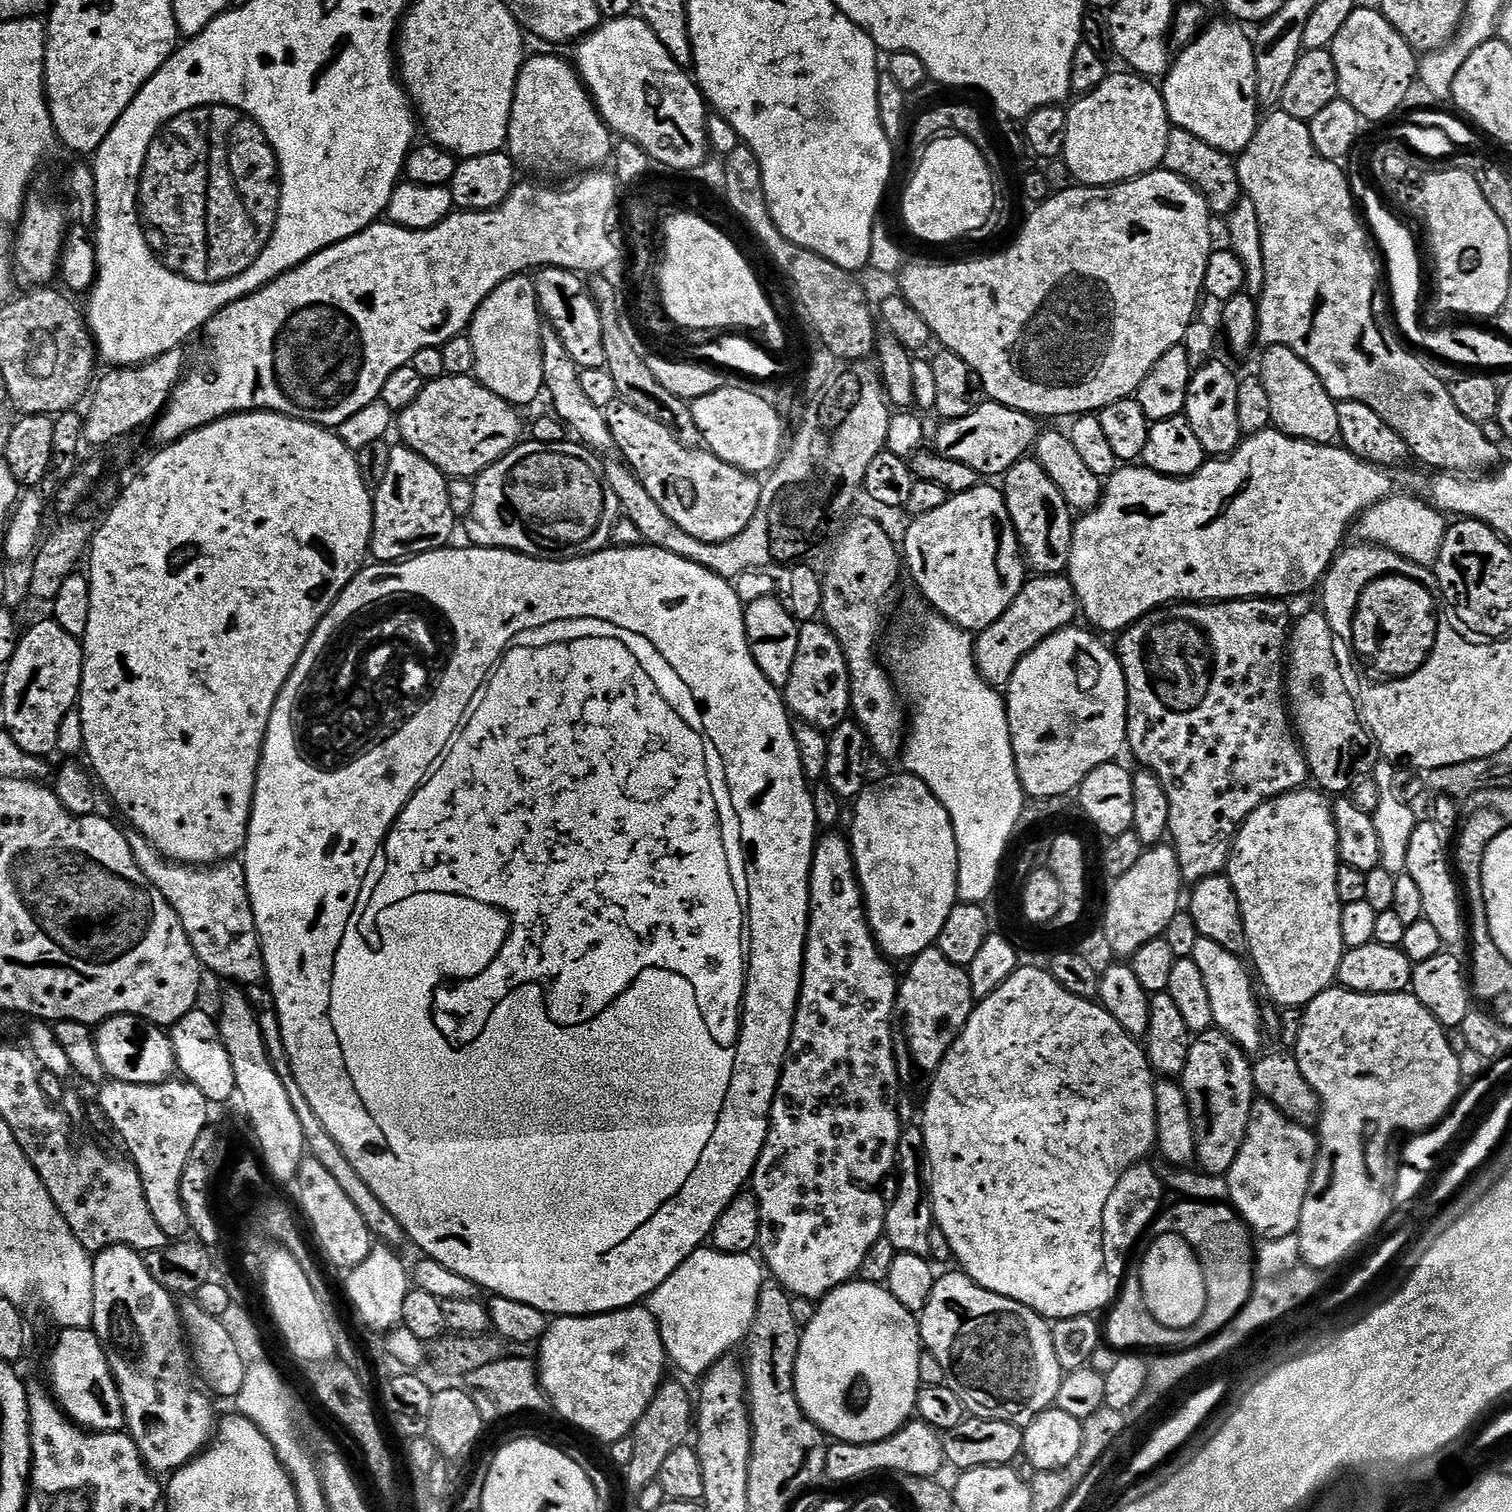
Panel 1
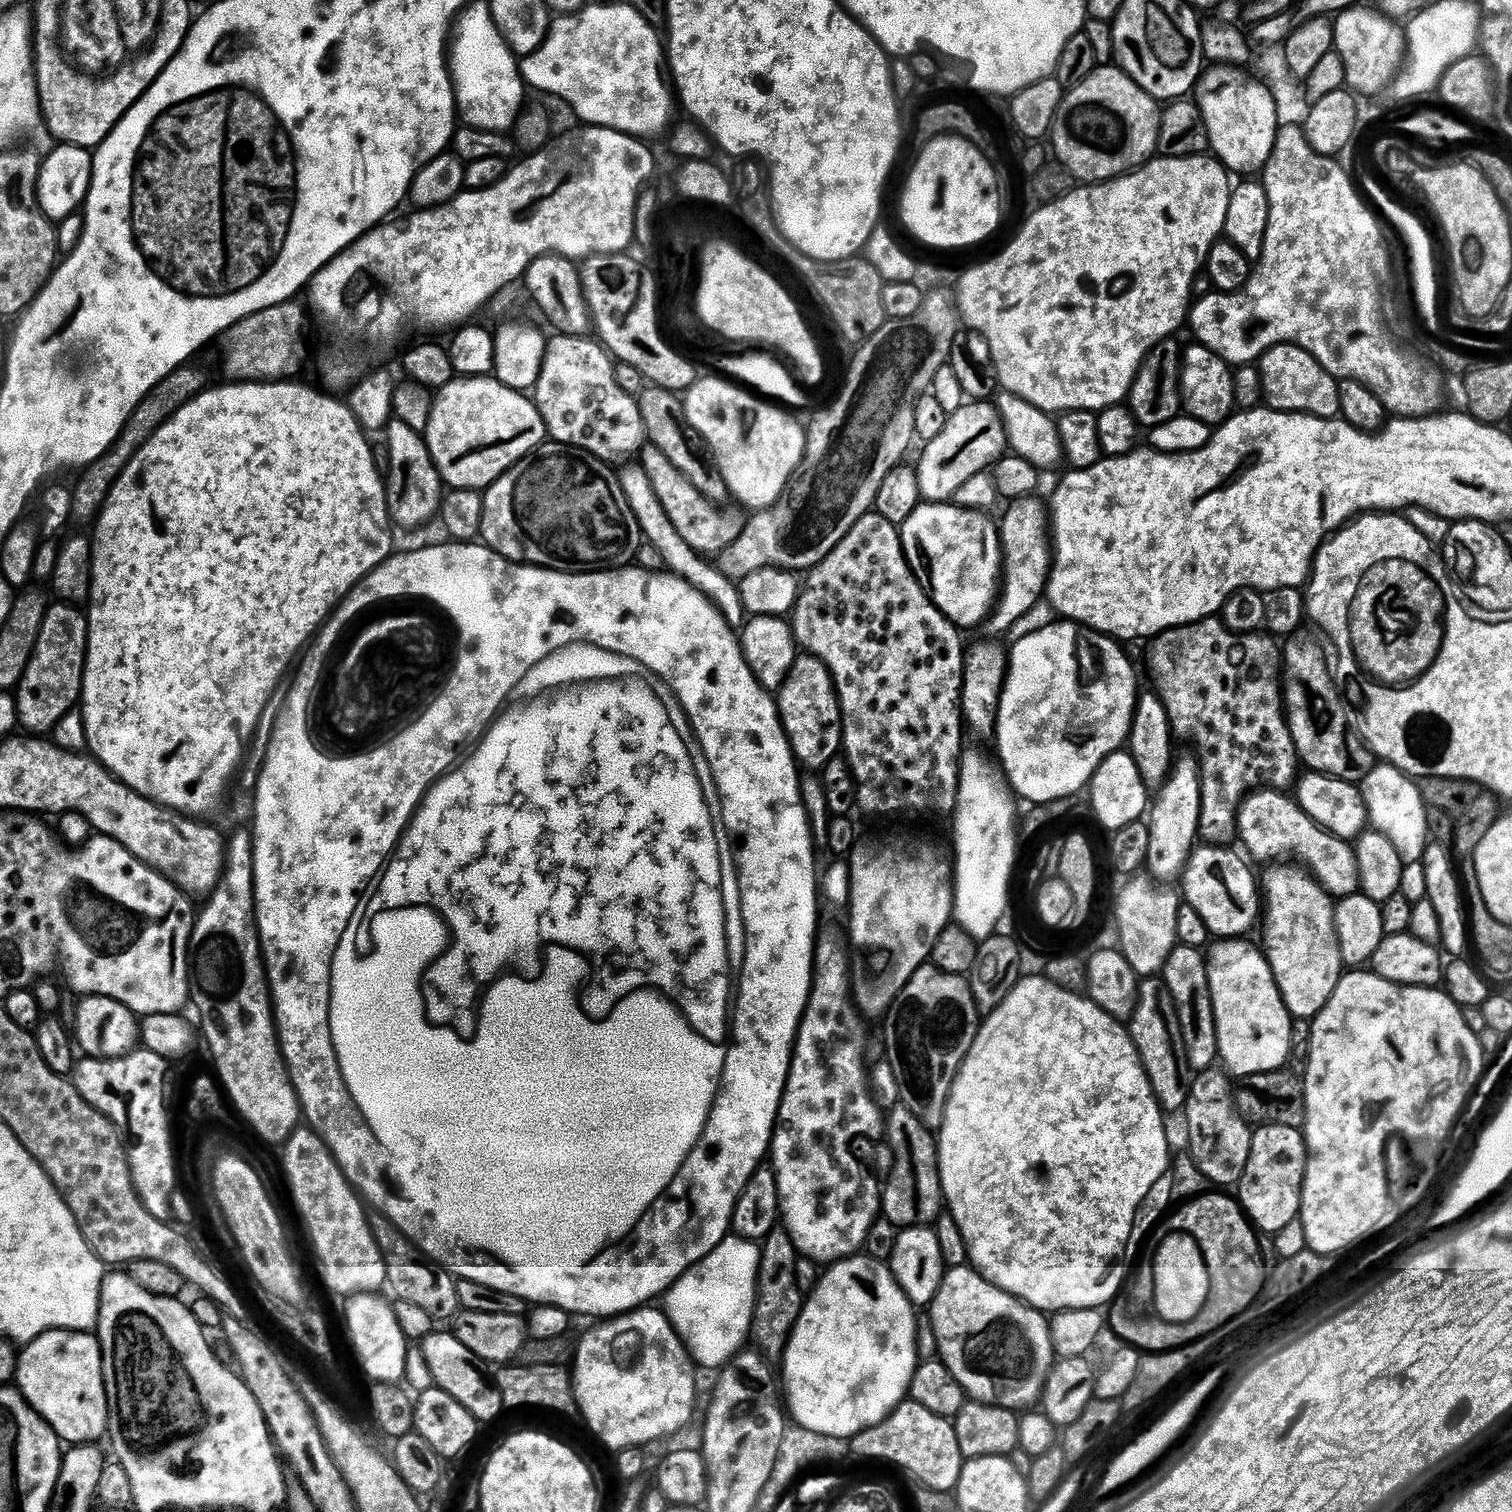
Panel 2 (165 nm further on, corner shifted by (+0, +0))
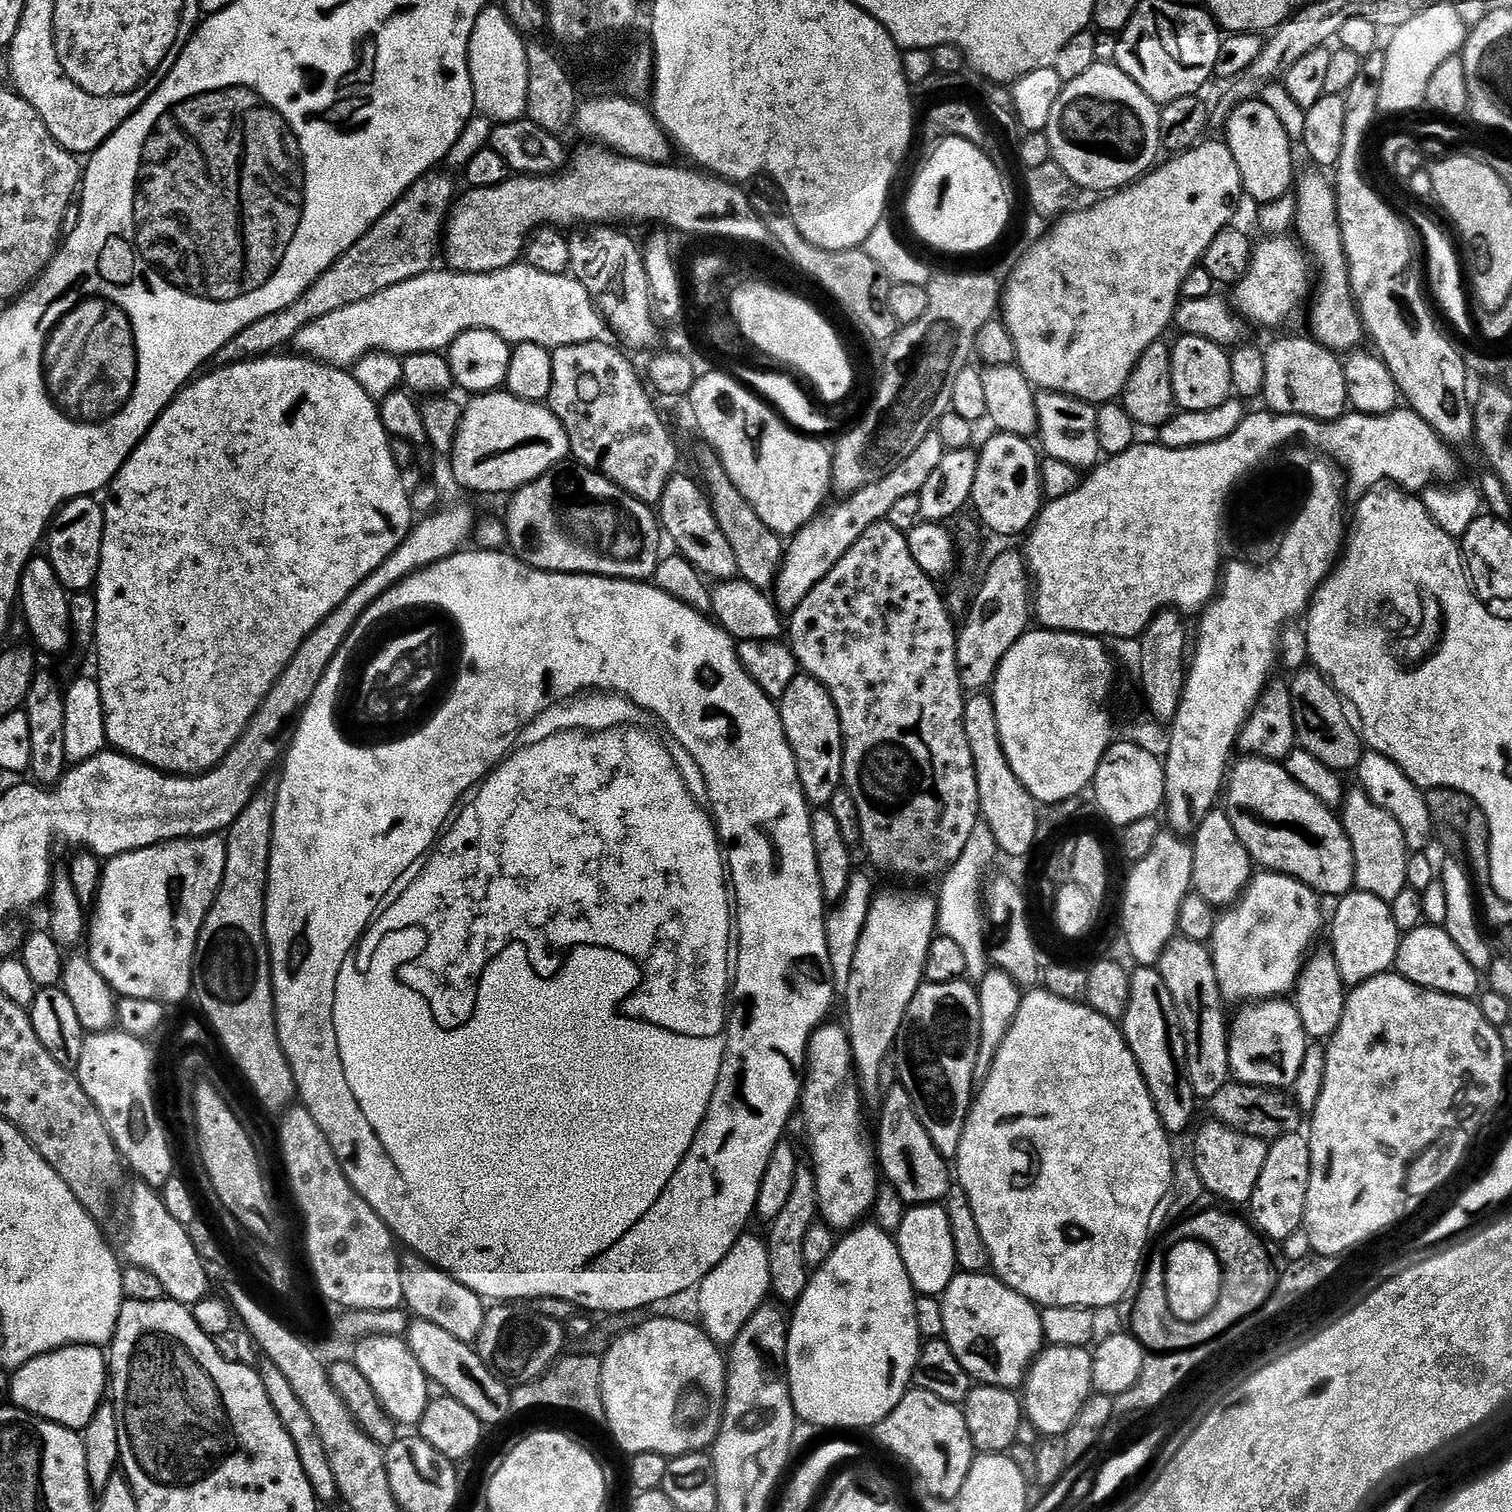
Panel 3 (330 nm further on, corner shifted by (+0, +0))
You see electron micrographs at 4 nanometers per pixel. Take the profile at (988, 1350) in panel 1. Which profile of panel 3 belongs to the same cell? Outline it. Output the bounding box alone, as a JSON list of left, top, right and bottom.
[940,1271,1046,1389]

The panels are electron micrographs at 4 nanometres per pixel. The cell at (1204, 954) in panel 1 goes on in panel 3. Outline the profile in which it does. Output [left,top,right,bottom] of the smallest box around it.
[1228,998,1310,1089]

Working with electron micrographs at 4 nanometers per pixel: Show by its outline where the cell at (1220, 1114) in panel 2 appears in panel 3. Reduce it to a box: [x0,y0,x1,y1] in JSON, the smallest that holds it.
[1194,1118,1269,1205]

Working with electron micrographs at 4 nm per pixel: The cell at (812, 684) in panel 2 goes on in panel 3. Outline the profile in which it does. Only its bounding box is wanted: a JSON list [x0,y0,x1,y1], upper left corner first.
[778,674,844,806]

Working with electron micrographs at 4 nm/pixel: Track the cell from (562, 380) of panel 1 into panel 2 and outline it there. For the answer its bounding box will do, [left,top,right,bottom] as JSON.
[619,462,746,628]

